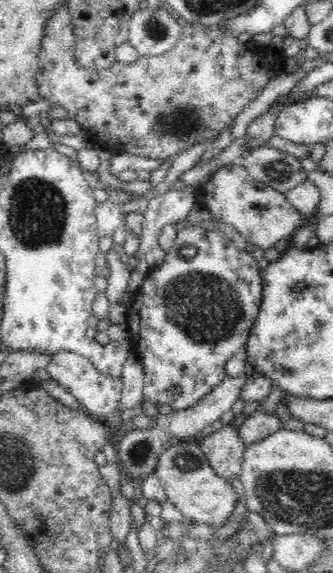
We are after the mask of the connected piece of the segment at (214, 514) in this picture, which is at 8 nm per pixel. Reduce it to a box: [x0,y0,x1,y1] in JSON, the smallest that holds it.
[154,440,239,527]

